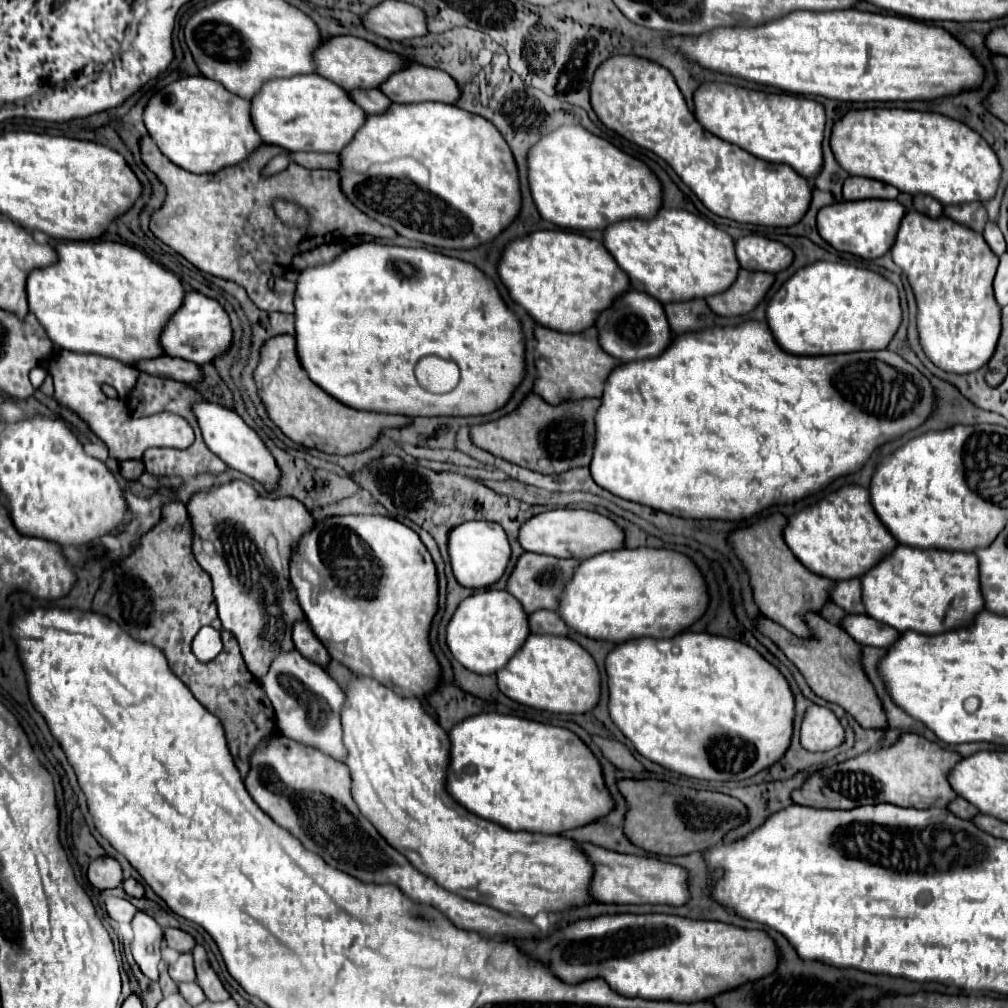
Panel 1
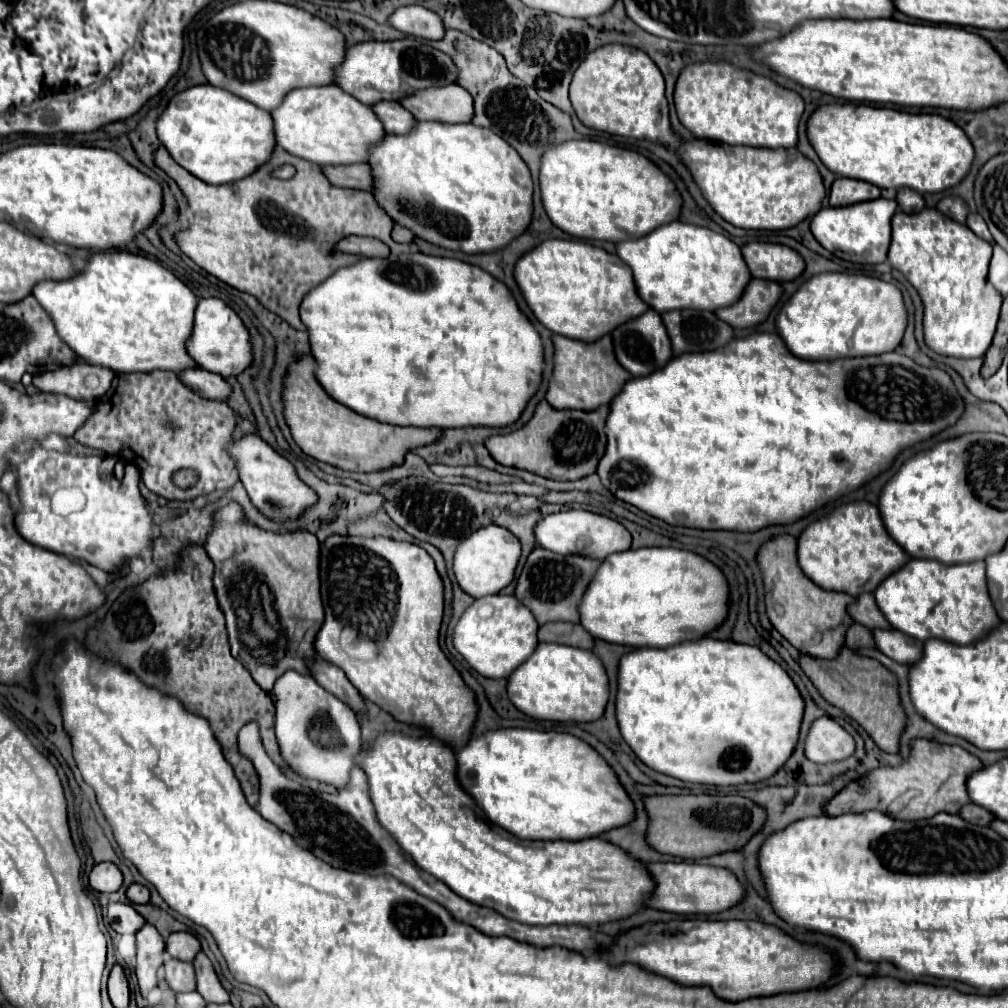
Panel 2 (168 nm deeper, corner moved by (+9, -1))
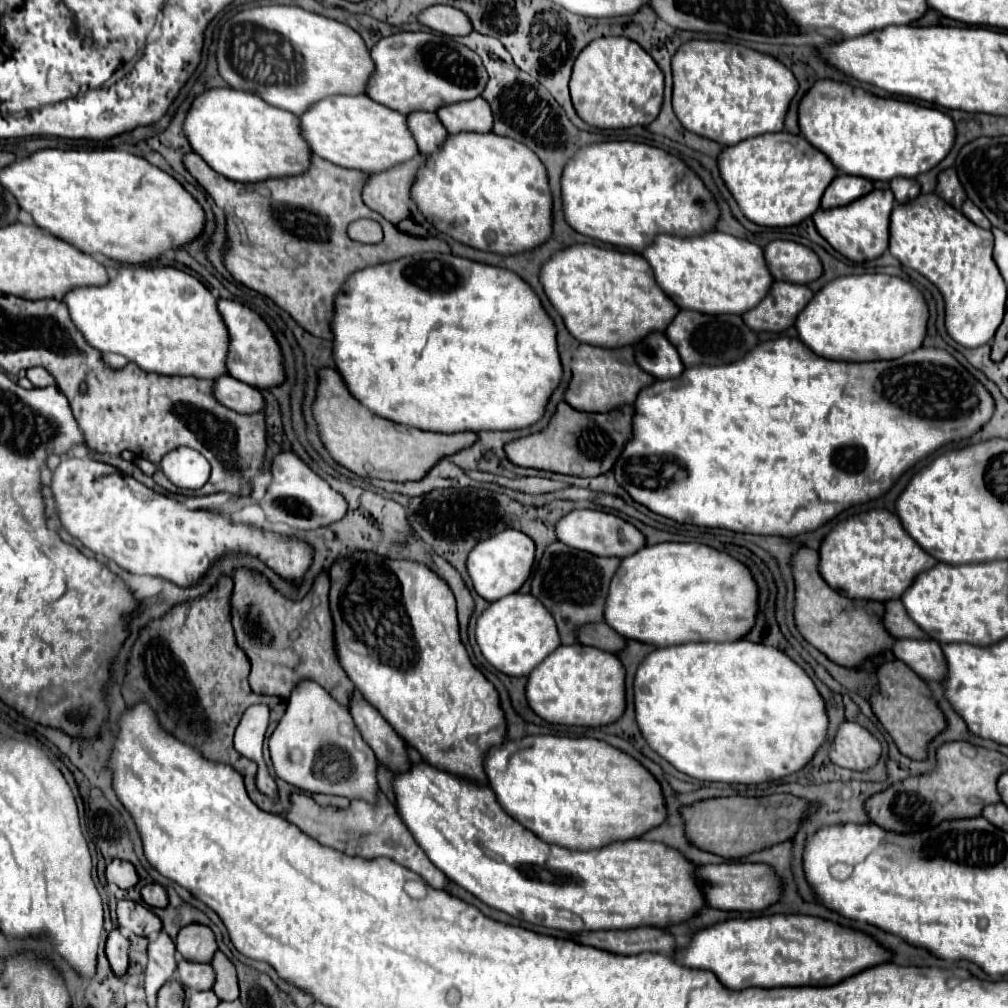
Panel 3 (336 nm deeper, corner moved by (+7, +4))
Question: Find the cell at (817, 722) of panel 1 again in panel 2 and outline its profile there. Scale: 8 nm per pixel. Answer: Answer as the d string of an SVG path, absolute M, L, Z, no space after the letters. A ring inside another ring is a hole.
M830 716L816 718L804 742L804 754L816 764L838 762L854 752L852 736Z

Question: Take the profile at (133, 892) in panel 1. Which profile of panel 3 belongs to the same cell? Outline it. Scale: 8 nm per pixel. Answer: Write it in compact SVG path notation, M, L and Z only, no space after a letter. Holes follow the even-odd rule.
M150 883L142 889L142 899L146 901L146 905L150 907L166 907L168 905L168 893L162 885L158 883Z

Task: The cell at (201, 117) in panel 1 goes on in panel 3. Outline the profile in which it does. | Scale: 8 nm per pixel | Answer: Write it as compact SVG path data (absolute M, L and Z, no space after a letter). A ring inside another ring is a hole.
M232 87L204 91L200 97L194 99L194 103L186 115L184 131L186 131L186 137L190 139L194 153L198 153L210 167L214 167L214 171L218 171L220 175L226 175L228 179L234 179L234 181L258 183L258 181L266 181L266 179L284 179L284 177L302 175L310 167L312 149L302 135L300 119L296 115L292 115L290 111L268 105L254 93L238 91Z

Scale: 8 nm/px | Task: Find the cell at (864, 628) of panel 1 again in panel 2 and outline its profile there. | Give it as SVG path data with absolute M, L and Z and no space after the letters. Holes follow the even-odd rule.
M876 628L876 630L872 630L872 636L874 636L874 642L876 642L878 650L882 654L886 654L888 658L900 662L900 664L910 666L922 654L922 642L912 638L912 636L902 634L898 630Z

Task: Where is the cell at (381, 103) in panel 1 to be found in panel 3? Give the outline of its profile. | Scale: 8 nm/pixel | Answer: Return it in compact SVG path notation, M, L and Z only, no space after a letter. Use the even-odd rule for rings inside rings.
M424 111L410 113L408 127L414 133L420 153L426 153L426 155L432 155L438 149L442 149L446 137L448 137L446 127L440 123L436 113L424 113Z

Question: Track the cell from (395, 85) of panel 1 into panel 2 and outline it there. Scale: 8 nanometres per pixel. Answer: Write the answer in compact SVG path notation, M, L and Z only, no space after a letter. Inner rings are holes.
M458 84L430 86L416 90L398 100L416 120L444 120L444 122L470 122L472 96Z

